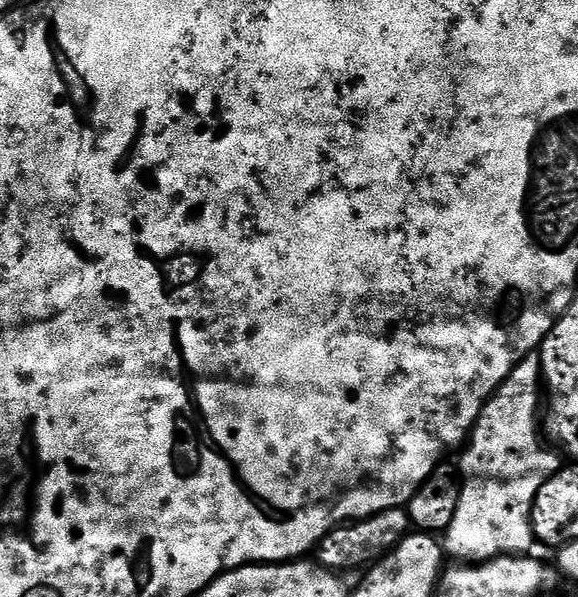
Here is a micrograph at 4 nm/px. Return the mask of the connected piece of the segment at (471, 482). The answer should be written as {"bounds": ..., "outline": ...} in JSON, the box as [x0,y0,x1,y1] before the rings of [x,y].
{"bounds":[445,353,561,563],"outline":[[[532,353],[515,364],[507,380],[491,394],[462,448],[461,501],[457,501],[457,513],[453,513],[453,521],[445,532],[445,551],[450,558],[451,555],[455,558],[452,560],[482,563],[499,555],[517,556],[530,552],[531,543],[536,542],[531,528],[531,510],[537,489],[541,489],[549,477],[556,475],[561,466],[560,452],[550,449],[555,450],[541,438],[541,368],[538,354]]]}

